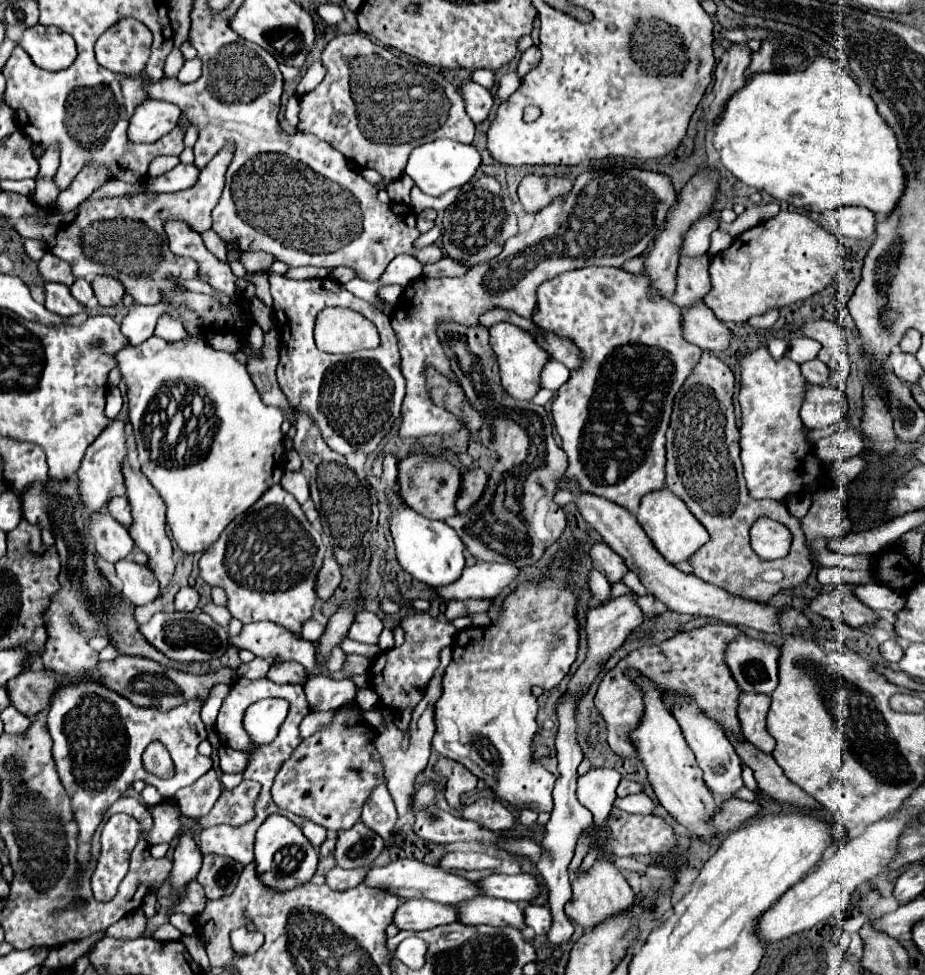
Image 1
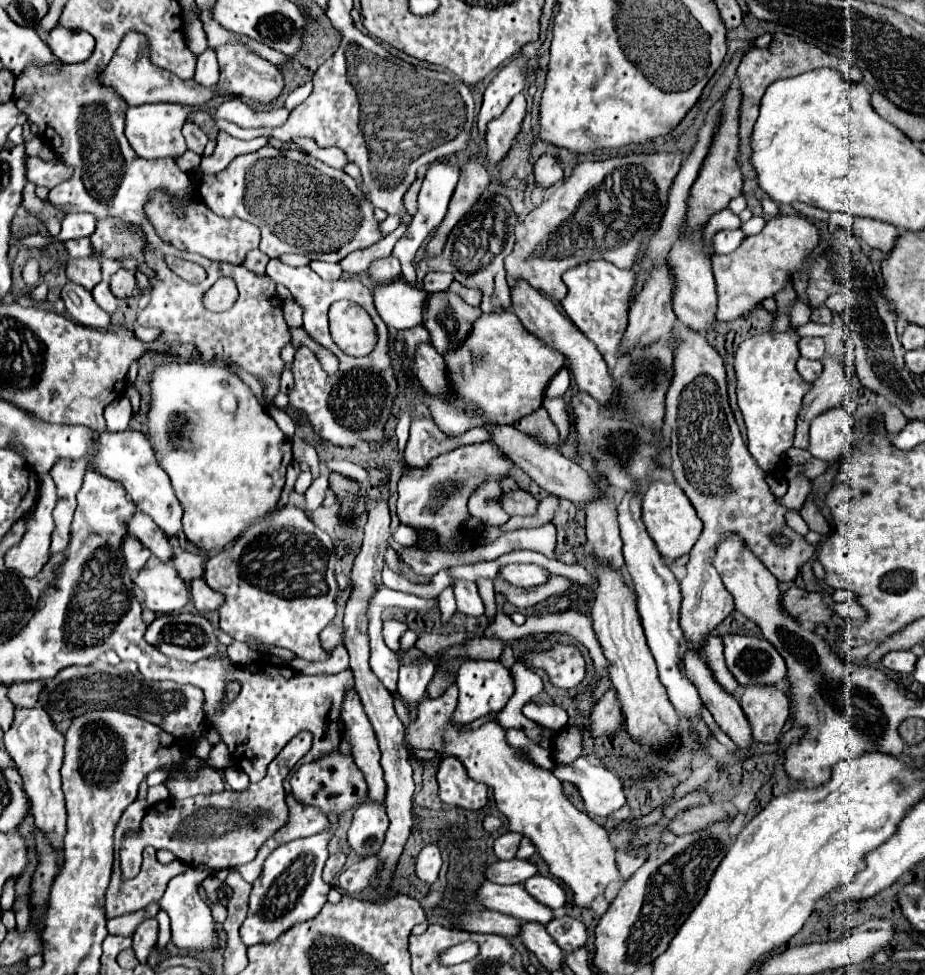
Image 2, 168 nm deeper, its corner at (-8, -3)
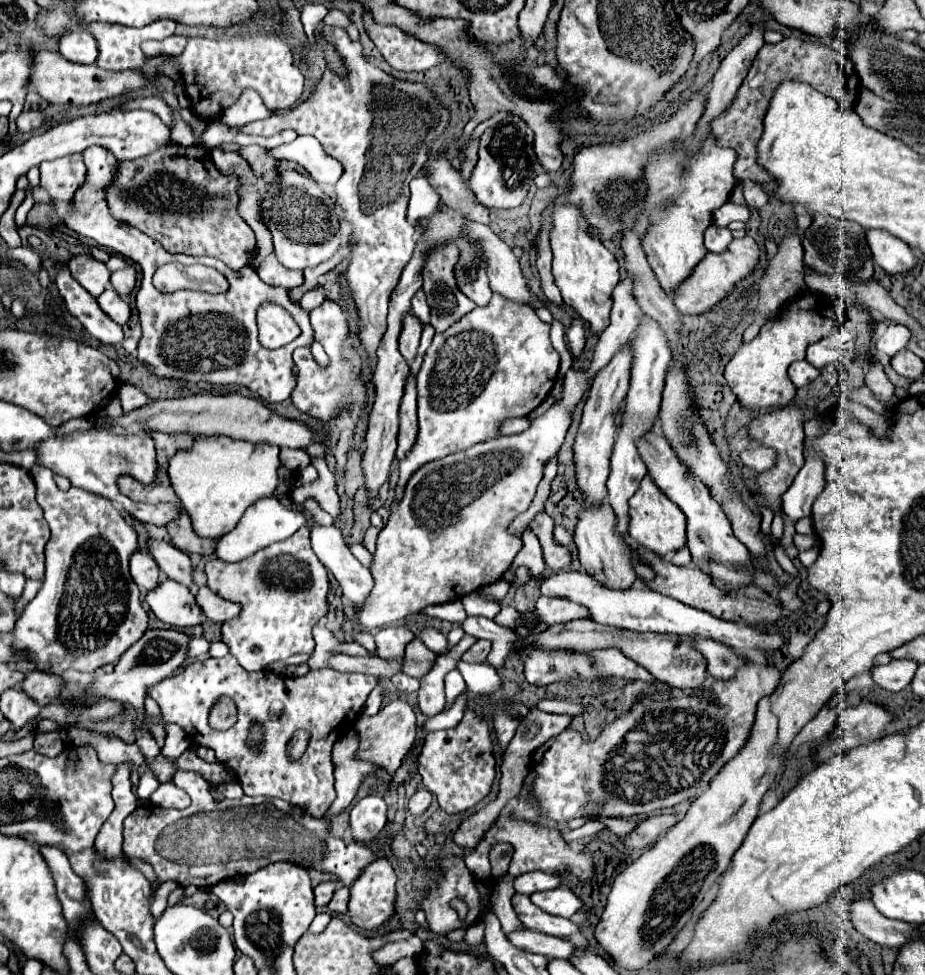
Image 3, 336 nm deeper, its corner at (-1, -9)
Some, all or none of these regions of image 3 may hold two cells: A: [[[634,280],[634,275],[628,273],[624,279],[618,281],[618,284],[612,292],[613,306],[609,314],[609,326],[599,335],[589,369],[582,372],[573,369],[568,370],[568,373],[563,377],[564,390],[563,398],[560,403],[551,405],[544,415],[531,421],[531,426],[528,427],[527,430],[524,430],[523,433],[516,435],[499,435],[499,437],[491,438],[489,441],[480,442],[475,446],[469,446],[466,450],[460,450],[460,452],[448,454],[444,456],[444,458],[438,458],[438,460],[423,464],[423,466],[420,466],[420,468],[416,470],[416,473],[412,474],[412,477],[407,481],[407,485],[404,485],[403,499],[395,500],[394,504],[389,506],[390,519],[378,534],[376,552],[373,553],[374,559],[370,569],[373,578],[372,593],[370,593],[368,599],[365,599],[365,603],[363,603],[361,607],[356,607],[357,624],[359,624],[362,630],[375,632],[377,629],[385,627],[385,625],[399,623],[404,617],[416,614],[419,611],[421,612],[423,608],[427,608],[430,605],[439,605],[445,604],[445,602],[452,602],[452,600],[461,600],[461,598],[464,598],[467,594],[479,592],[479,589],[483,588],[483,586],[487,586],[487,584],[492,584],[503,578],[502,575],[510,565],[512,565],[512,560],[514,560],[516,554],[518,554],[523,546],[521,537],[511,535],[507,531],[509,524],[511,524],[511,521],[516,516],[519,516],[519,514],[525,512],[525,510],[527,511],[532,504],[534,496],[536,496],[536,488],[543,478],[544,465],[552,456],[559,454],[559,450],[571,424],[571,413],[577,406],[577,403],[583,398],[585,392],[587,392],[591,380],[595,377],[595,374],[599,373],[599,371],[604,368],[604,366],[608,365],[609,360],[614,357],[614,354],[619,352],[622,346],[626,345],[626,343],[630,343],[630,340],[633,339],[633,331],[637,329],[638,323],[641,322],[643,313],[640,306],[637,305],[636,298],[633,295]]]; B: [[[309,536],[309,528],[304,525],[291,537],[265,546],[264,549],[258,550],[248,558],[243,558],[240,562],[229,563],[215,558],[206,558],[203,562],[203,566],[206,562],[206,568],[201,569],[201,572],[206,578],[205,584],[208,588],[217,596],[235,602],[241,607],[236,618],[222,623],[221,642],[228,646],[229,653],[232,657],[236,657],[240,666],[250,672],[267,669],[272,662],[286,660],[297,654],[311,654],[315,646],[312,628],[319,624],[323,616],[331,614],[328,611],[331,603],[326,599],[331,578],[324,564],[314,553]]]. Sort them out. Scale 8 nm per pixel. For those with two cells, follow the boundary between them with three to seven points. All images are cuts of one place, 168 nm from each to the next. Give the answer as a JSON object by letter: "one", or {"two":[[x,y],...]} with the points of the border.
{"A":"one","B":"one"}

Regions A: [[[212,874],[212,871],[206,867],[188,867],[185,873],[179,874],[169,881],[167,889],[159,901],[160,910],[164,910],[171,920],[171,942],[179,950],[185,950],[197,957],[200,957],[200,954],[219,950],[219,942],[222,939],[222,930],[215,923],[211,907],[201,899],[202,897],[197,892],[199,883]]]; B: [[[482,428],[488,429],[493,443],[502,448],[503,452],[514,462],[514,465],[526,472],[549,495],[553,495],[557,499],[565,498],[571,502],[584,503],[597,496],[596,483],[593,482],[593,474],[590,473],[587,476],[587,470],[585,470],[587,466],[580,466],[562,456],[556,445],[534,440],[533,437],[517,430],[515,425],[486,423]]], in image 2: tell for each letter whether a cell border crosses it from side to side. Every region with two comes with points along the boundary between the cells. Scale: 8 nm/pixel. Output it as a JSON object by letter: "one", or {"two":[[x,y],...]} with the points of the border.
{"A":"one","B":"one"}

